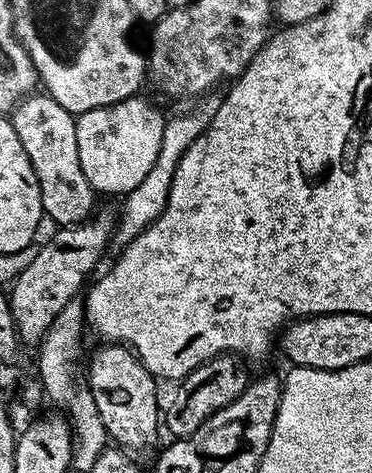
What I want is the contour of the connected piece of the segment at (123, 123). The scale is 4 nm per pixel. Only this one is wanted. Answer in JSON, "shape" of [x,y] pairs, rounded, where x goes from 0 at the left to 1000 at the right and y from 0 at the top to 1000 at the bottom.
{"shape":[[[358,201],[320,218],[263,226],[204,247],[207,317],[218,359],[247,400],[277,410],[341,412],[401,368],[430,317],[446,243],[401,214]]]}

